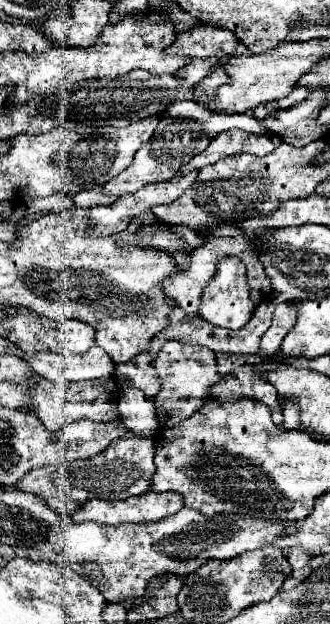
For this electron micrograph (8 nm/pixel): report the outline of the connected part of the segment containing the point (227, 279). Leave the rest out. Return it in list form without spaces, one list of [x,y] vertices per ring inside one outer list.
[[[235,256],[219,260],[217,272],[211,278],[211,282],[201,290],[201,304],[199,304],[199,314],[213,326],[229,328],[229,330],[239,330],[247,324],[251,318],[255,304],[249,298],[249,284],[247,284],[247,274],[245,274],[245,264],[237,260]]]

